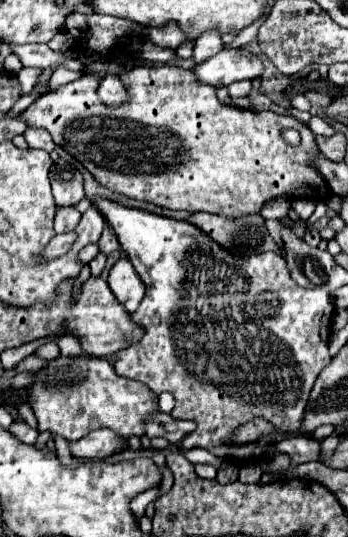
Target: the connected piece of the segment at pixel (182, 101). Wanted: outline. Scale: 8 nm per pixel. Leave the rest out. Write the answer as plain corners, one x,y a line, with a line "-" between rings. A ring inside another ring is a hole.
142,66
124,72
122,84
126,84
130,100
122,108
110,108
100,102
96,94
100,82
102,78
98,74
84,74
74,82
42,94
18,116
28,126
46,128
58,146
78,156
78,162
94,176
100,186
162,208
186,210
190,214
210,212
226,218
258,214
260,208
276,196
314,200
324,200
328,196
326,180
310,162
310,158
318,154
318,150
314,150
314,134
296,118
222,104
216,98
214,88
206,88
206,84
194,84
194,72
176,66
-
286,128
300,132
300,148
286,144
282,138
282,130

